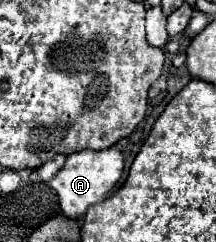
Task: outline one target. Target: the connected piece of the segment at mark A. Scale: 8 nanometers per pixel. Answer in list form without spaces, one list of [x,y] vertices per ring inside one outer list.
[[[110,146],[102,150],[84,148],[82,152],[74,152],[66,156],[64,168],[48,182],[48,186],[58,194],[64,216],[82,218],[92,204],[98,204],[108,196],[108,192],[120,180],[122,170],[124,170],[124,150],[122,148],[118,146]]]

